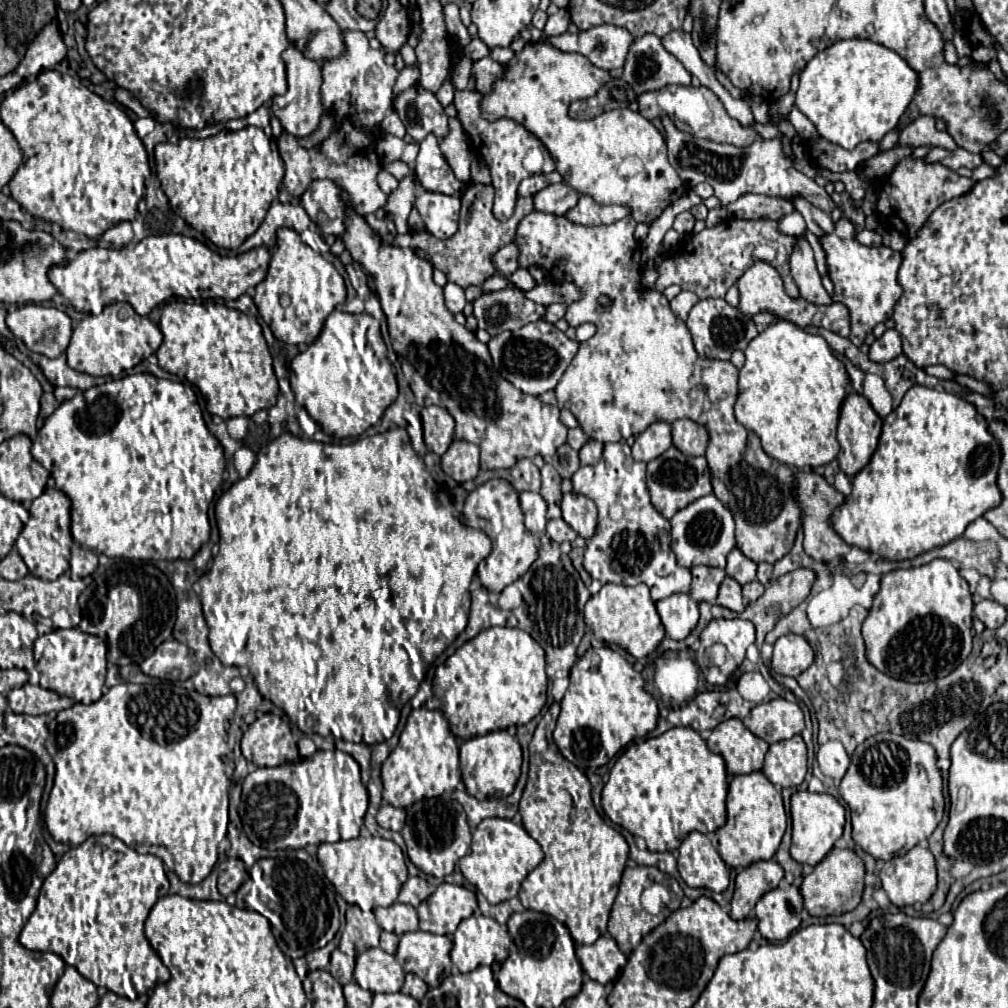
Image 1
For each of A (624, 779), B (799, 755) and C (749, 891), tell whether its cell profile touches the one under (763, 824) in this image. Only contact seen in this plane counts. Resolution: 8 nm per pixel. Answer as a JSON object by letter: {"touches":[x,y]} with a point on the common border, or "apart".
{"A":{"touches":[725,807]},"B":{"touches":[769,780]},"C":{"touches":[755,861]}}

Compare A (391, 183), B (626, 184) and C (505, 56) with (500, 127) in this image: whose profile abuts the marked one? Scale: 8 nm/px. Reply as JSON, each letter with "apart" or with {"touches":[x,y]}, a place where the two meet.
{"A":"apart","B":{"touches":[513,119]},"C":"apart"}

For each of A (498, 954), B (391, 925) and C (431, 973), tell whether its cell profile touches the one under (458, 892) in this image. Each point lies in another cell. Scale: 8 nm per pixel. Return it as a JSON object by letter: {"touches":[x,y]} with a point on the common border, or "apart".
{"A":{"touches":[461,921]},"B":{"touches":[418,917]},"C":{"touches":[434,933]}}

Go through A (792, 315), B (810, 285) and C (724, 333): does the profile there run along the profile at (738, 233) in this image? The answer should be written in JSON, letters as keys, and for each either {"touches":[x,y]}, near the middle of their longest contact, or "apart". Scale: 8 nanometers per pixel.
{"A":{"touches":[783,281]},"B":{"touches":[789,267]},"C":{"touches":[711,297]}}

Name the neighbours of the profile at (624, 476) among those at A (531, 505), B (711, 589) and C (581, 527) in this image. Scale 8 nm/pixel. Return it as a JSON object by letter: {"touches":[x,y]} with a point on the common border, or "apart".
{"A":"apart","B":{"touches":[691,582]},"C":{"touches":[596,508]}}

